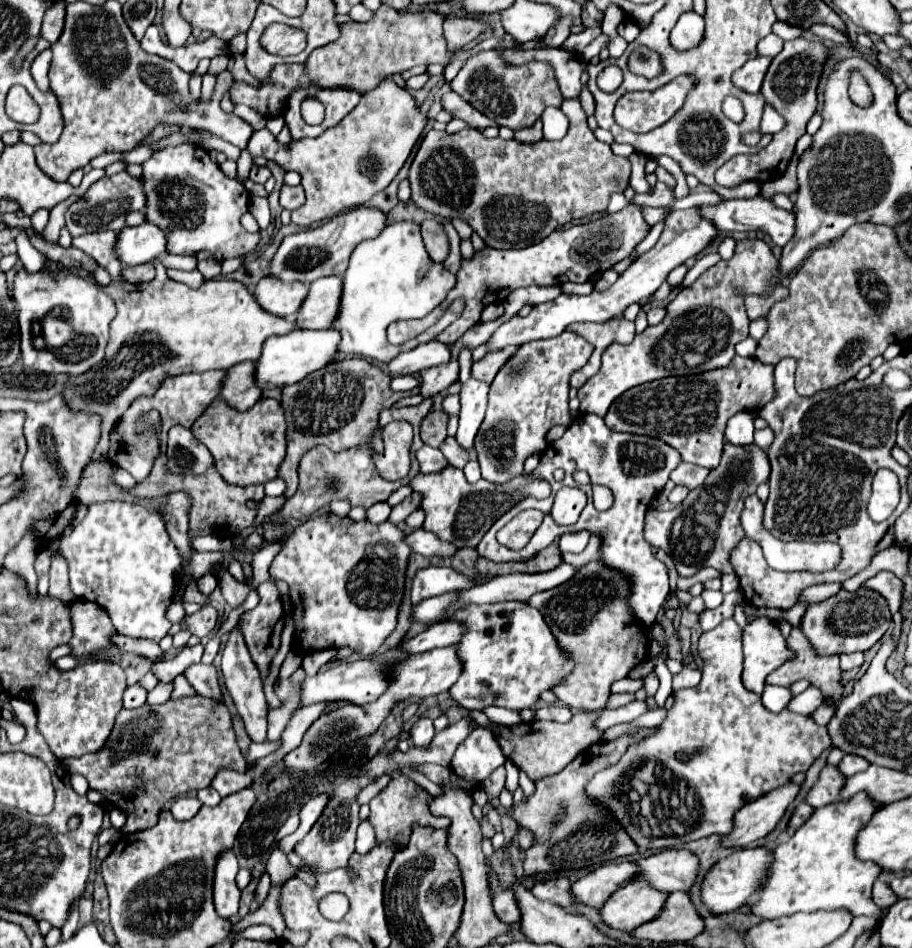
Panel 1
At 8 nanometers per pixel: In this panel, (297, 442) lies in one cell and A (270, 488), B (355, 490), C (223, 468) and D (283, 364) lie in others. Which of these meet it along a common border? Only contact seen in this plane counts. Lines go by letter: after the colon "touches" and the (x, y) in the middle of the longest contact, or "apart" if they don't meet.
A: touches (284, 483)
B: touches (309, 451)
C: touches (286, 437)
D: touches (307, 375)

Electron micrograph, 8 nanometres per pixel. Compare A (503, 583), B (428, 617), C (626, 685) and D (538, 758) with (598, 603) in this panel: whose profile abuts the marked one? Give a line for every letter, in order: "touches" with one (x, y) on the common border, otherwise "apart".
A: touches (553, 588)
B: touches (557, 641)
C: touches (611, 685)
D: touches (588, 711)

